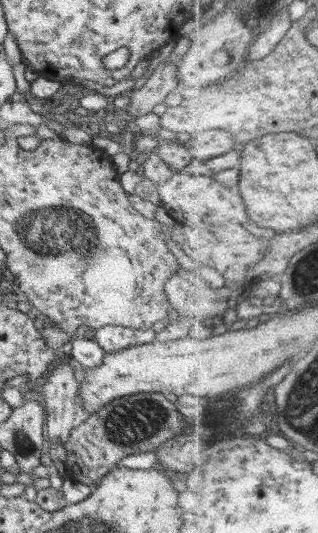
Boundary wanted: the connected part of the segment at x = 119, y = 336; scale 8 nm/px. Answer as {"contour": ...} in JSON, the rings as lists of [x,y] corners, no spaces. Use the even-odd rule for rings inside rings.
{"contour":[[[108,325],[95,329],[93,332],[93,341],[100,346],[104,353],[151,343],[156,338],[152,328],[137,330],[124,326]]]}

